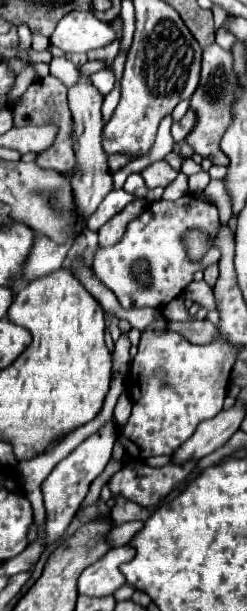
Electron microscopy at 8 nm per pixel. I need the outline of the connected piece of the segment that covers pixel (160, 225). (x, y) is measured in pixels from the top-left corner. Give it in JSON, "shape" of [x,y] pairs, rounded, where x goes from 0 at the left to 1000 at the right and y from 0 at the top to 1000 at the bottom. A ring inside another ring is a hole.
{"shape":[[[749,318],[741,324],[725,324],[717,331],[676,331],[676,327],[636,327],[619,334],[603,334],[587,340],[587,347],[555,357],[538,357],[514,373],[498,390],[441,403],[393,403],[385,422],[377,422],[377,448],[393,458],[409,458],[409,465],[425,465],[441,475],[466,478],[482,498],[498,504],[579,504],[579,501],[611,501],[611,504],[652,504],[668,498],[684,498],[700,488],[717,488],[781,458],[781,448],[798,442],[830,442],[846,432],[887,429],[887,406],[854,406],[854,416],[830,416],[806,429],[781,429],[757,419],[749,403],[733,399],[733,386],[757,376],[806,376],[830,383],[854,383],[854,376],[870,376],[887,370],[887,350],[879,340],[862,334],[814,331],[806,324],[789,324],[781,318]],[[555,422],[587,422],[611,432],[611,468],[603,471],[555,471],[555,465],[530,455],[530,432]]]}

